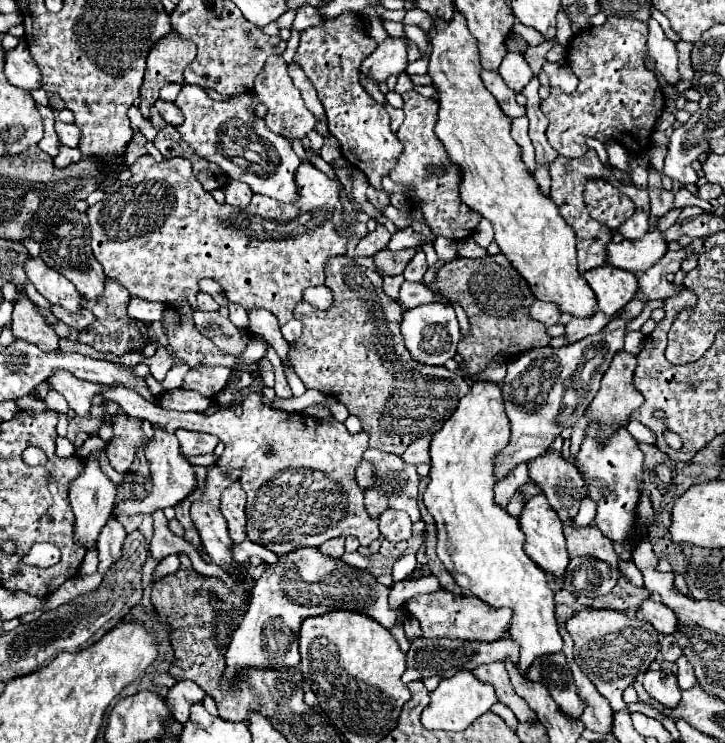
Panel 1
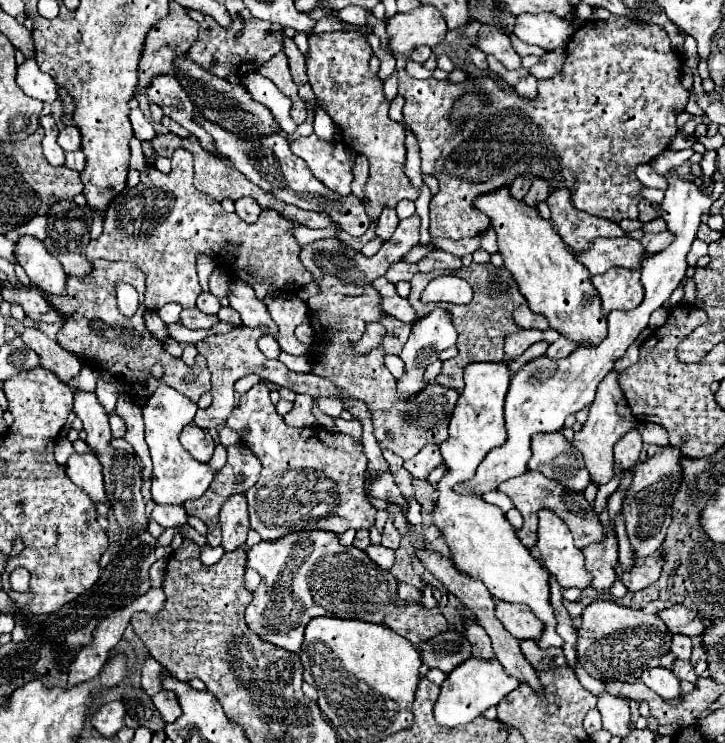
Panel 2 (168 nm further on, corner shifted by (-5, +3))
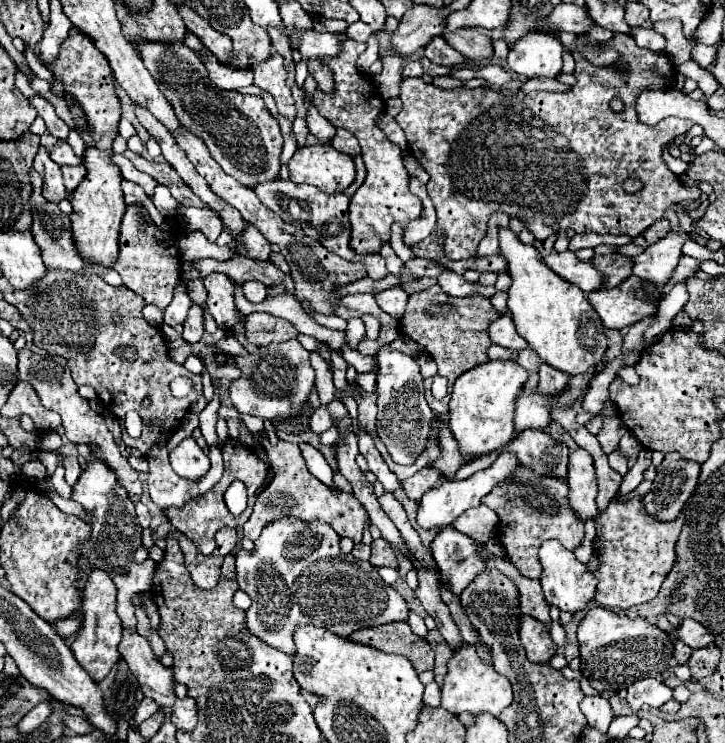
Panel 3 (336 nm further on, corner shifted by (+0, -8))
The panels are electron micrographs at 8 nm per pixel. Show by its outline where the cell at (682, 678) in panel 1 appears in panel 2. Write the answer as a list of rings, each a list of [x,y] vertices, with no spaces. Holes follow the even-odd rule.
[[[696,644],[694,646],[694,652],[692,652],[692,658],[690,658],[690,662],[692,662],[692,666],[694,666],[694,670],[696,670],[696,674],[698,676],[702,676],[702,672],[706,670],[706,652],[704,652],[704,648],[702,648],[702,644]]]

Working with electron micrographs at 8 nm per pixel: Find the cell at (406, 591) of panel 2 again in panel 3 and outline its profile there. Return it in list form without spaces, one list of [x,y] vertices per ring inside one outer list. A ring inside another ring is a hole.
[[[409,613],[409,619],[407,619],[407,623],[409,623],[411,631],[413,631],[417,637],[421,637],[421,639],[425,639],[425,637],[427,637],[427,627],[425,627],[425,623],[423,623],[423,619],[421,619],[419,615],[415,615],[415,613]]]

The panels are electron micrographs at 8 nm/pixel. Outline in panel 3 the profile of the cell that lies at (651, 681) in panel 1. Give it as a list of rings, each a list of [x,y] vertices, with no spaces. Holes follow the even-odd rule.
[[[653,677],[641,679],[627,689],[627,703],[631,705],[633,711],[647,707],[661,707],[669,699],[671,699],[671,689]]]

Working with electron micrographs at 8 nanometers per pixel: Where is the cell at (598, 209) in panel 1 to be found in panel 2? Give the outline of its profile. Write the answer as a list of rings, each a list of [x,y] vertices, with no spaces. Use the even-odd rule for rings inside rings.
[[[610,16],[608,20],[588,20],[586,24],[582,24],[574,32],[570,44],[566,46],[566,52],[568,52],[568,58],[566,58],[566,64],[564,64],[562,72],[558,76],[550,78],[550,80],[540,80],[538,82],[538,96],[532,102],[526,102],[526,100],[518,98],[516,92],[514,92],[514,88],[508,86],[504,80],[498,80],[496,82],[492,78],[476,78],[472,82],[452,84],[452,82],[446,82],[446,80],[440,82],[436,78],[414,80],[404,70],[398,72],[398,94],[402,94],[404,100],[406,100],[404,110],[402,110],[404,112],[404,122],[416,134],[416,140],[420,144],[420,156],[422,156],[422,160],[436,160],[436,164],[434,164],[434,176],[440,182],[440,192],[434,196],[434,202],[432,202],[432,208],[430,208],[430,234],[432,236],[460,240],[460,238],[472,238],[472,236],[478,236],[480,232],[484,232],[488,228],[488,216],[484,216],[480,210],[476,210],[474,204],[472,204],[472,200],[478,194],[484,194],[484,192],[490,192],[490,190],[500,188],[502,184],[512,184],[512,180],[514,180],[516,174],[526,174],[530,178],[536,176],[536,174],[540,174],[540,176],[544,176],[544,178],[550,180],[552,188],[560,188],[560,186],[570,188],[572,190],[572,204],[578,210],[584,210],[588,214],[594,214],[594,216],[600,216],[600,218],[606,218],[606,220],[612,220],[612,222],[620,222],[624,218],[630,218],[630,220],[636,220],[638,218],[638,200],[640,200],[638,190],[642,188],[642,184],[634,176],[634,164],[648,164],[648,162],[652,162],[662,150],[666,150],[666,146],[670,144],[670,140],[678,132],[676,110],[684,110],[684,106],[688,104],[688,90],[684,90],[682,84],[680,84],[682,58],[676,52],[672,52],[670,38],[668,38],[668,34],[666,34],[664,28],[660,28],[658,24],[634,22],[628,16]],[[464,92],[480,92],[480,94],[486,94],[490,98],[490,104],[478,116],[466,120],[466,130],[464,130],[464,124],[460,124],[456,120],[452,122],[448,118],[454,100],[458,100]]]

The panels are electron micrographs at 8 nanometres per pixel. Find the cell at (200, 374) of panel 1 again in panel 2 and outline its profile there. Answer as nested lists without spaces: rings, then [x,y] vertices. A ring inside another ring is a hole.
[[[94,260],[92,264],[94,264],[94,272],[90,276],[84,276],[84,278],[68,276],[68,284],[66,284],[68,294],[66,296],[46,294],[48,302],[52,306],[56,306],[58,310],[62,310],[64,316],[68,318],[64,322],[64,326],[60,328],[56,342],[62,348],[74,352],[76,356],[80,356],[84,360],[96,360],[96,362],[90,362],[94,368],[108,370],[122,380],[130,380],[132,382],[132,396],[138,400],[138,404],[144,404],[144,400],[148,400],[160,384],[168,384],[196,402],[204,392],[208,392],[212,388],[206,360],[202,356],[196,356],[196,364],[186,366],[182,362],[182,358],[170,356],[164,350],[164,346],[156,338],[152,338],[152,334],[146,330],[146,326],[144,326],[146,306],[142,302],[142,298],[144,298],[144,274],[136,266],[122,264],[122,262]],[[118,280],[132,284],[140,294],[140,306],[138,306],[134,316],[124,316],[118,310],[116,288],[114,288],[114,284]],[[154,364],[160,364],[164,370],[164,376],[158,380],[150,372]],[[186,374],[192,374],[190,382],[186,382]]]

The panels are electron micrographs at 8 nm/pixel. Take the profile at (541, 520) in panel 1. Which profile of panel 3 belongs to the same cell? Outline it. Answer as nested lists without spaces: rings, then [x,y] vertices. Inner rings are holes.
[[[559,541],[543,543],[541,549],[539,549],[539,559],[541,559],[541,565],[543,565],[541,585],[543,585],[543,593],[545,593],[547,603],[555,605],[555,607],[559,607],[559,611],[567,611],[571,615],[577,613],[577,611],[583,611],[595,595],[597,577],[591,571],[587,571],[587,567],[581,565],[571,551],[561,547]]]

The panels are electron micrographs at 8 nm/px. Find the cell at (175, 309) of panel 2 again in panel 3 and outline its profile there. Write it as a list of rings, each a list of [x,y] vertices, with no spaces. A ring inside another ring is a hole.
[[[181,281],[179,287],[175,287],[175,295],[173,295],[173,301],[169,303],[169,307],[165,309],[165,317],[163,317],[163,323],[167,325],[177,325],[177,323],[183,323],[187,319],[187,313],[189,313],[189,307],[191,307],[191,299],[187,295],[187,289],[185,289],[185,283]]]

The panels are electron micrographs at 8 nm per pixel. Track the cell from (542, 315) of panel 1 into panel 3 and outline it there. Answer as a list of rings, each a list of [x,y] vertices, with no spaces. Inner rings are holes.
[[[501,315],[499,319],[495,319],[491,323],[491,327],[487,329],[487,333],[489,333],[489,339],[495,345],[501,345],[501,347],[505,347],[509,351],[527,349],[527,341],[517,335],[515,325],[513,325],[513,319],[509,315]]]

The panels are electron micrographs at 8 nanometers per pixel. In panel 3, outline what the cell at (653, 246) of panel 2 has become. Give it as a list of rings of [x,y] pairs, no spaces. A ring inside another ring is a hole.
[[[619,253],[593,255],[591,263],[595,263],[597,271],[603,275],[601,289],[611,289],[631,275],[631,259],[625,255],[619,255]]]

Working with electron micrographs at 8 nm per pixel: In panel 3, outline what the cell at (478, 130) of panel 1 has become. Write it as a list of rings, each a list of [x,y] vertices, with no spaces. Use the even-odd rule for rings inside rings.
[[[499,229],[501,255],[509,263],[509,313],[515,321],[517,333],[527,341],[543,363],[567,373],[581,375],[591,367],[603,363],[607,349],[605,327],[599,323],[599,315],[587,301],[587,295],[565,279],[557,277],[539,257],[533,245],[523,245],[511,229]]]

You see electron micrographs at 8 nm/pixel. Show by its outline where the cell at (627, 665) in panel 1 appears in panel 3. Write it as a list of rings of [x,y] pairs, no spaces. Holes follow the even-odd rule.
[[[593,607],[591,611],[587,611],[585,619],[579,623],[577,639],[581,649],[581,673],[589,679],[591,687],[603,695],[627,689],[631,683],[643,677],[661,677],[669,669],[669,661],[673,659],[673,643],[665,631],[649,623],[645,617],[629,619],[627,615],[617,615],[605,607]]]

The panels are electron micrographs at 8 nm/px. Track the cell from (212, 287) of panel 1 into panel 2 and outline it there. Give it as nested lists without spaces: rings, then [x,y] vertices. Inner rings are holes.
[[[204,254],[198,256],[198,278],[200,278],[200,286],[202,286],[204,292],[210,290],[208,288],[208,280],[210,280],[210,274],[214,272],[214,268],[216,268],[216,260],[214,258],[204,256]]]

